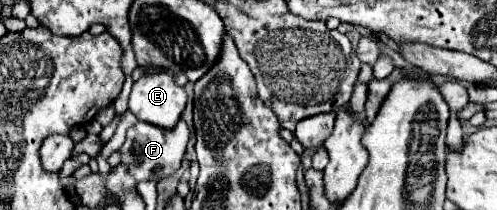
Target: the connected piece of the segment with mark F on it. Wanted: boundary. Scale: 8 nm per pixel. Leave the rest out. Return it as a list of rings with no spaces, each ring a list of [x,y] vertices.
[[[137,121],[133,127],[127,129],[125,143],[123,143],[121,149],[119,149],[119,153],[121,153],[121,163],[127,167],[129,175],[133,175],[133,179],[135,179],[137,185],[139,185],[141,181],[151,179],[151,177],[167,179],[169,175],[173,175],[173,173],[181,167],[187,141],[189,141],[189,129],[187,129],[185,121],[179,121],[177,127],[175,127],[171,133],[167,133],[165,129],[147,125],[147,123],[143,123],[143,121]]]

